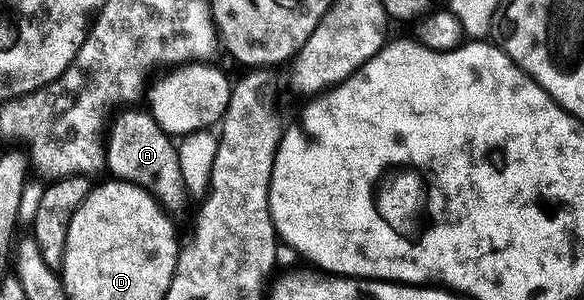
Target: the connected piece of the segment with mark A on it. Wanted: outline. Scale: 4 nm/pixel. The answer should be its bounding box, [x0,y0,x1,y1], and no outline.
[106,110,190,214]

